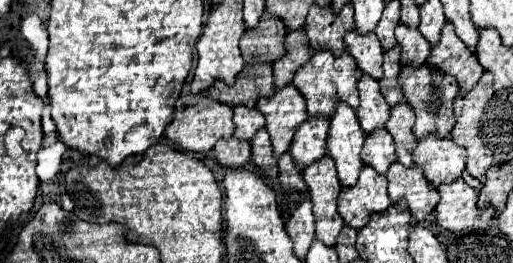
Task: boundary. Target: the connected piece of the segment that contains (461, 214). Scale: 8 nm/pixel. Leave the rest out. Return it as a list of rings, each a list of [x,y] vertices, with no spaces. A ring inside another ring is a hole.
[[[463,179],[439,185],[441,201],[437,205],[437,223],[453,233],[483,233],[491,227],[495,215],[493,207],[481,211],[477,207],[477,193]]]

